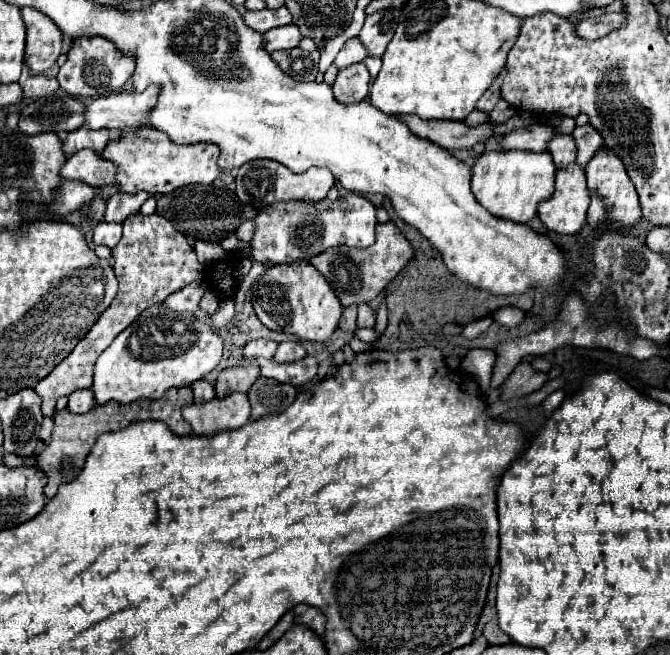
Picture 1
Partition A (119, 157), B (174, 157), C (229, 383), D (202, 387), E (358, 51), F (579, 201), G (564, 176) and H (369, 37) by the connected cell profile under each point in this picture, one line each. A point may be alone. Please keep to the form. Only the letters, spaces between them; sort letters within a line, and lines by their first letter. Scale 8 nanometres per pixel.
A B
C
D
E
F G
H

